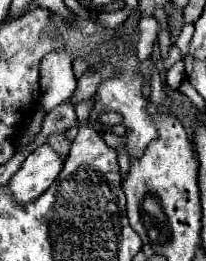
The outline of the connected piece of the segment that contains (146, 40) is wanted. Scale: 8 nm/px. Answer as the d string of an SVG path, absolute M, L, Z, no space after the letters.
M140 18L138 22L138 44L136 44L136 58L142 62L150 56L152 46L156 42L160 24L156 22L156 18Z

